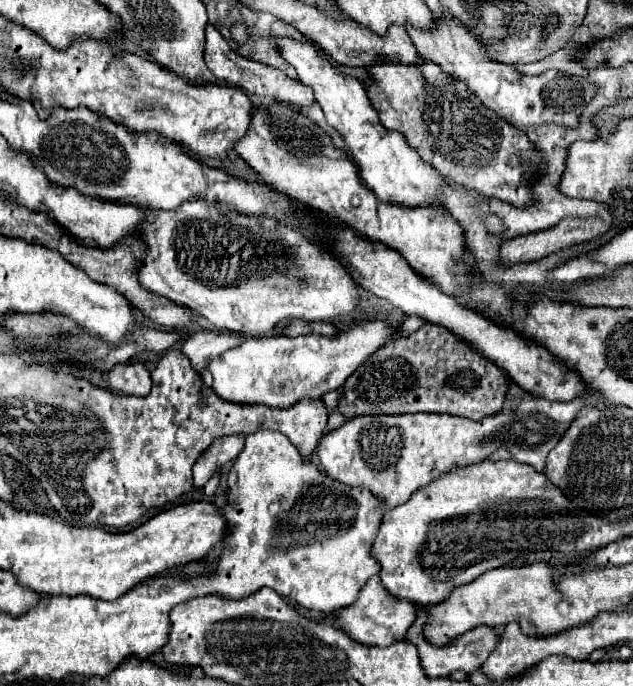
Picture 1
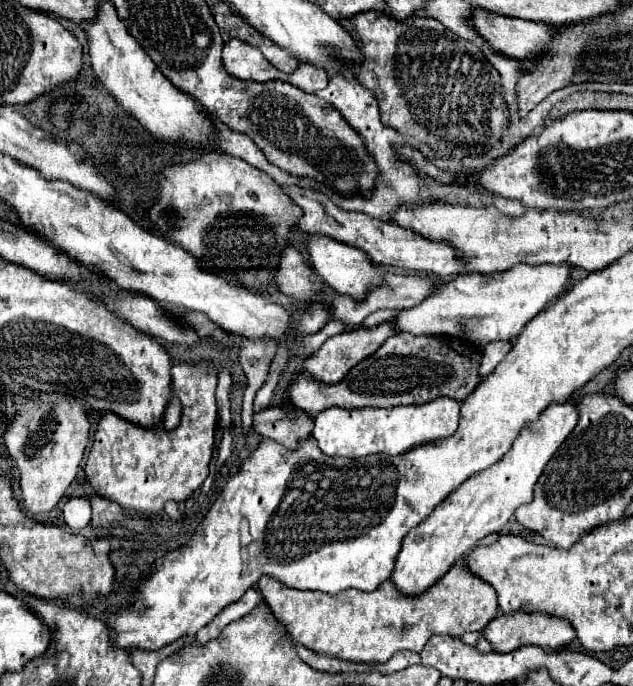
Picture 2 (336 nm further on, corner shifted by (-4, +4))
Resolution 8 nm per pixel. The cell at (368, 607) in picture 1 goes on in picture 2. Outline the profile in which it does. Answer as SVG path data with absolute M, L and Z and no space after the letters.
M572 402L548 406L548 410L540 414L538 422L526 426L526 430L518 434L504 458L500 458L494 466L470 476L440 506L436 506L422 524L410 530L402 540L402 550L390 576L396 590L404 596L424 594L454 566L458 558L470 552L478 540L492 532L500 532L512 518L514 510L534 498L534 486L544 466L566 440L570 430L574 430L576 420L578 414Z

